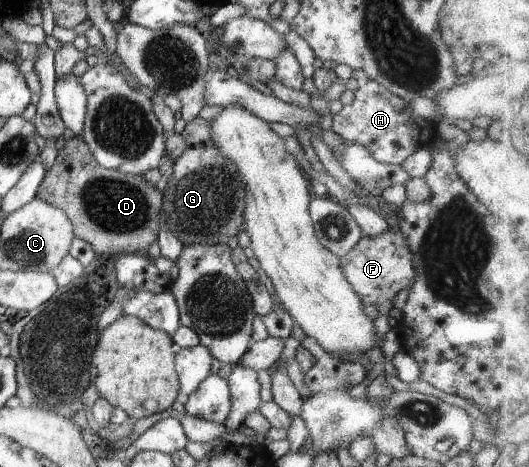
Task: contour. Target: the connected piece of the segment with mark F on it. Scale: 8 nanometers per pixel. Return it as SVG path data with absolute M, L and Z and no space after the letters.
M399 226L375 237L363 236L352 250L339 259L346 280L362 299L363 305L375 306L380 315L388 316L394 297L404 288L411 289L417 277L409 242Z

